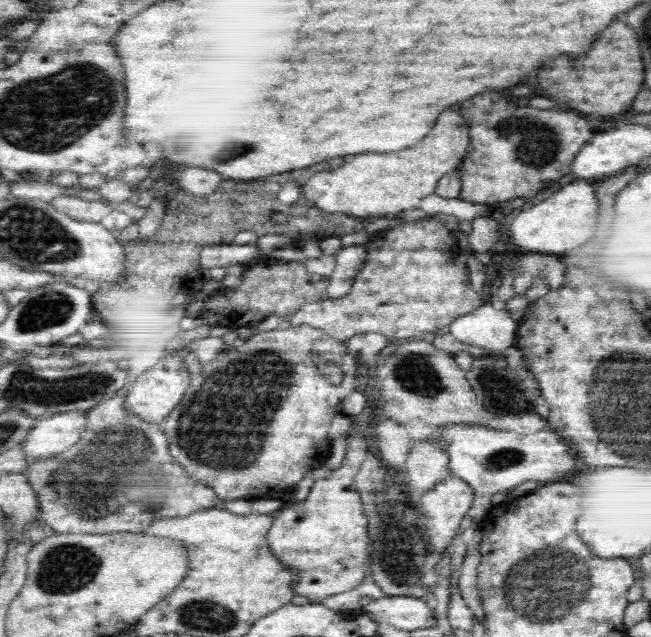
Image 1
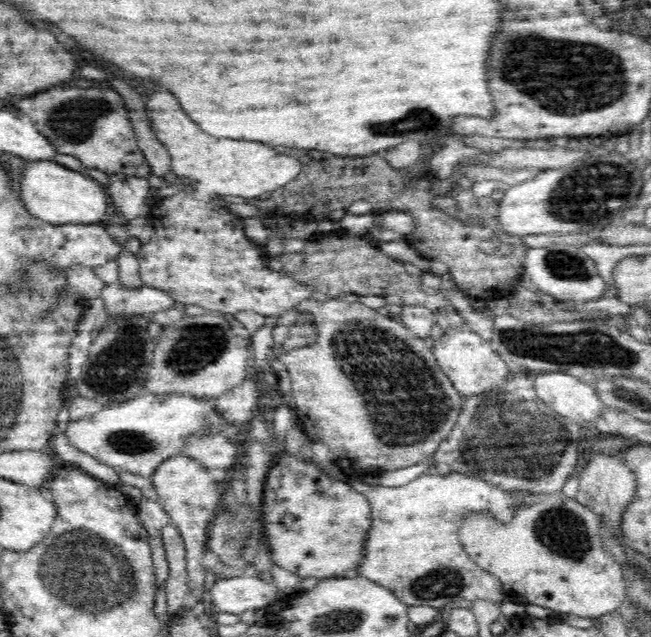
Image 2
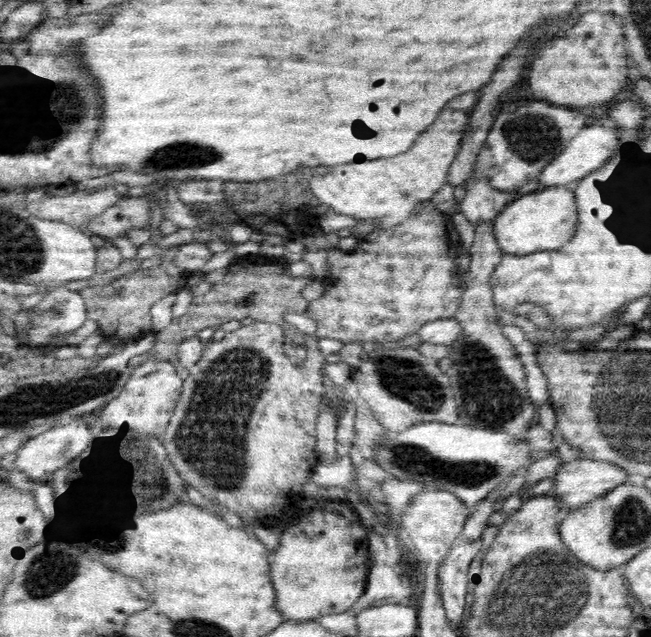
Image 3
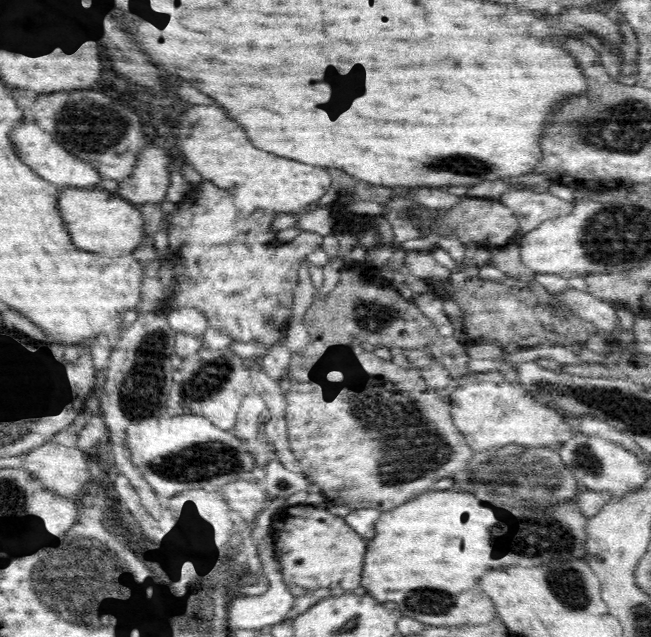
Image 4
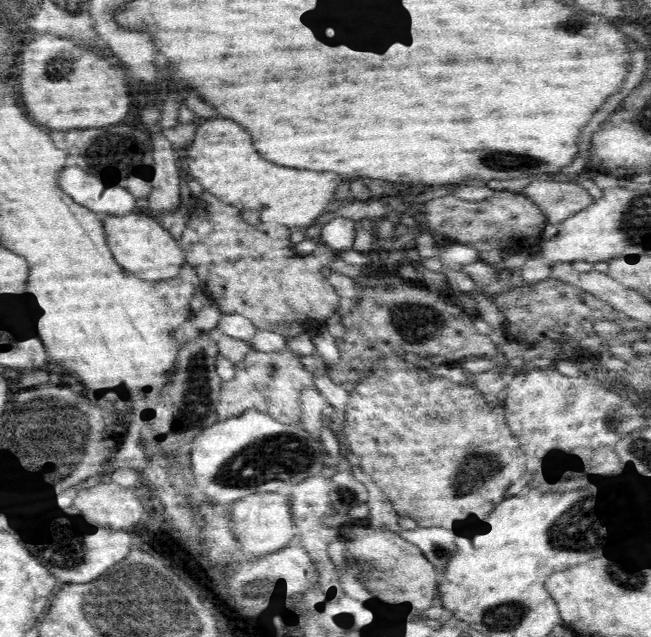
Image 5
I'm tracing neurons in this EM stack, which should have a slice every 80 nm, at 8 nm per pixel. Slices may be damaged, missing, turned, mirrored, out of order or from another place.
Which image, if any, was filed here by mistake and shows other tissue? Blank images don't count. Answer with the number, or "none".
none

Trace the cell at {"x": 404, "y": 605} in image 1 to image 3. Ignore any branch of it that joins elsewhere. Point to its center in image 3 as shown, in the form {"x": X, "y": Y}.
{"x": 394, "y": 622}

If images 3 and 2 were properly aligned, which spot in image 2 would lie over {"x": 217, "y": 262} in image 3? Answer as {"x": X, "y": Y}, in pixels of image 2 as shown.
{"x": 383, "y": 233}

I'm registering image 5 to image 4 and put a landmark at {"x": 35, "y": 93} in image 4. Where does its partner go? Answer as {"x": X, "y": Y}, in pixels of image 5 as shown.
{"x": 66, "y": 133}

